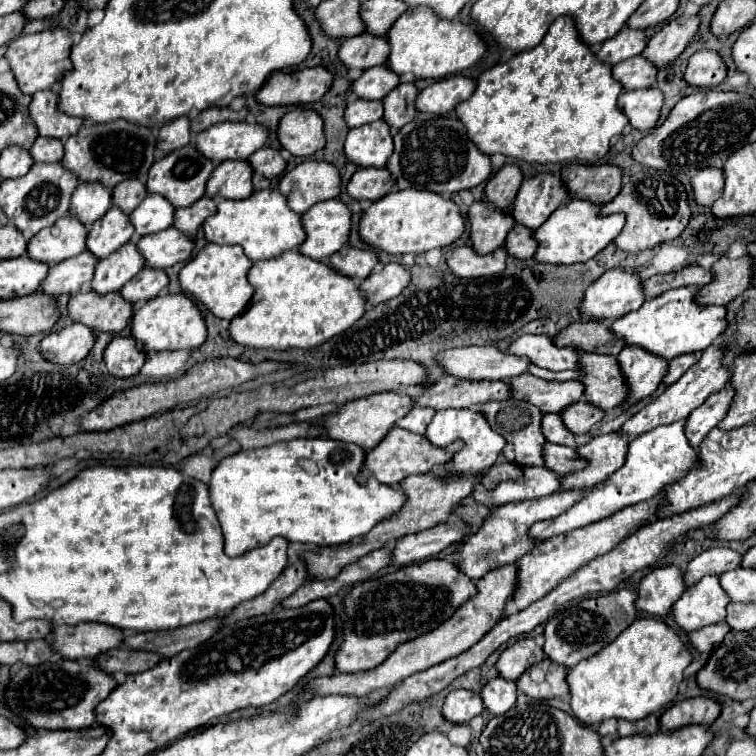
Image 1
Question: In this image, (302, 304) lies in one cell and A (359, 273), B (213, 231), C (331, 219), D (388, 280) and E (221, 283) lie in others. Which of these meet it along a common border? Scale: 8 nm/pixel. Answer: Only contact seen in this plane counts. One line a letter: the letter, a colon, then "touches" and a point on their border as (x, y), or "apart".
A: touches (342, 272)
B: touches (276, 256)
C: touches (310, 257)
D: touches (364, 294)
E: touches (253, 291)

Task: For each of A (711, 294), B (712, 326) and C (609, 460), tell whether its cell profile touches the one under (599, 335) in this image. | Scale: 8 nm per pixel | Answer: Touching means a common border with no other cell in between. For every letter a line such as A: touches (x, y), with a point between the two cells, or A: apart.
A: apart
B: touches (615, 338)
C: apart

